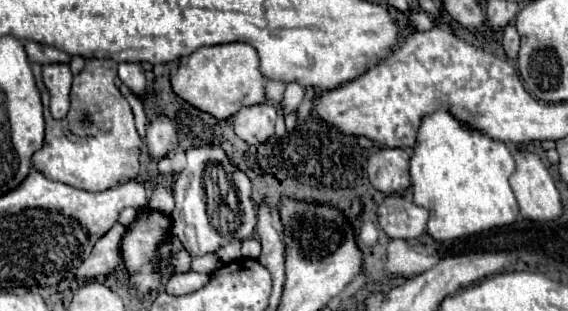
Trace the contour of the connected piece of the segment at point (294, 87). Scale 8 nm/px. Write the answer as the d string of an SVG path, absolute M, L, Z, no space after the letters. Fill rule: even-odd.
M292 81L286 87L284 99L282 99L282 107L286 109L286 113L292 113L292 111L298 109L298 105L302 103L302 99L304 99L304 87L298 81Z

